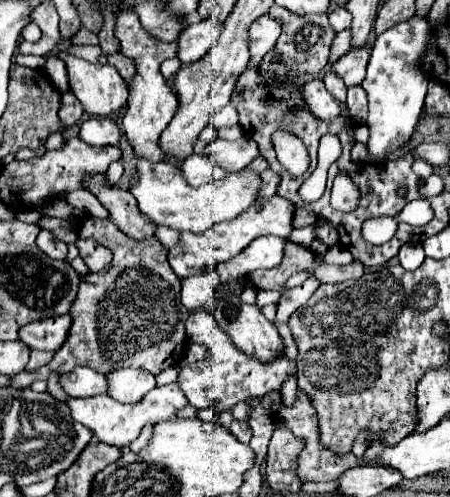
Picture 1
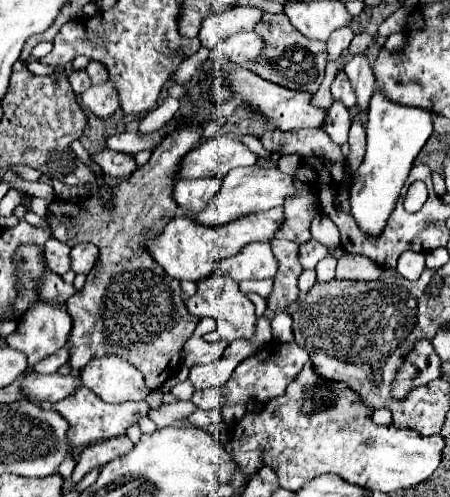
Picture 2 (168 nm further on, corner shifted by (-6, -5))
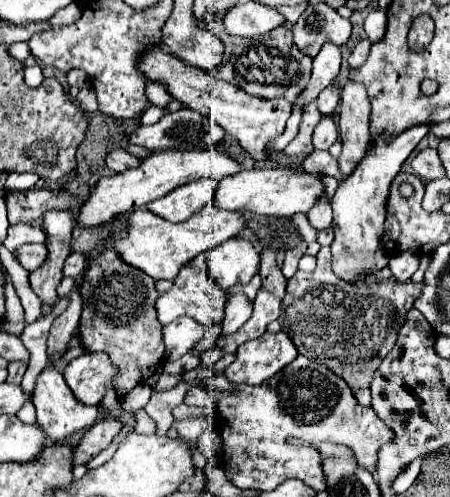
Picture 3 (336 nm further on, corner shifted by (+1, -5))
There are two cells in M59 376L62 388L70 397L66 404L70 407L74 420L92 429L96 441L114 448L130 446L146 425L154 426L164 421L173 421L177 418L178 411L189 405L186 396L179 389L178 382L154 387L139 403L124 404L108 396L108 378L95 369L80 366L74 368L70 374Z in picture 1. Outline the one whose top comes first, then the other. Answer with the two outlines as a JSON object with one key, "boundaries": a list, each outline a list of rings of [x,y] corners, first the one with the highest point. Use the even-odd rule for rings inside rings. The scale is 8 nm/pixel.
{"boundaries":[[[[80,366],[74,368],[70,374],[63,374],[60,376],[60,383],[64,391],[70,398],[88,398],[98,395],[107,395],[109,393],[108,378],[90,367]]],[[[175,382],[164,387],[154,387],[139,403],[119,403],[107,394],[88,398],[70,398],[66,404],[70,407],[75,421],[92,429],[96,441],[112,445],[114,448],[123,448],[130,446],[140,436],[146,425],[154,426],[157,423],[176,419],[178,411],[186,408],[189,402],[179,389],[178,382]]]]}

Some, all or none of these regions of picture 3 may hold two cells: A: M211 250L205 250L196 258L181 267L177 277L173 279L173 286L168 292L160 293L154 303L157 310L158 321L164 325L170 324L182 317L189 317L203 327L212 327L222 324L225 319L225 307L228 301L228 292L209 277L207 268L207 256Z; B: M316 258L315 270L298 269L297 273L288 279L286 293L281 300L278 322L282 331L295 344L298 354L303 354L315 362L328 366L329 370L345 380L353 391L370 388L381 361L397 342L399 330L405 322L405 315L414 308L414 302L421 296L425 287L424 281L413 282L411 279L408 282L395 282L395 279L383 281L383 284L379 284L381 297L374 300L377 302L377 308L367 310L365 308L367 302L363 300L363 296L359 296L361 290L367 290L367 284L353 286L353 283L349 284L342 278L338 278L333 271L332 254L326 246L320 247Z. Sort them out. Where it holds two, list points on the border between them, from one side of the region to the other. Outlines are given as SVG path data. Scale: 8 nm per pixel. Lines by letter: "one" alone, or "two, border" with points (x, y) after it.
A: one
B: one

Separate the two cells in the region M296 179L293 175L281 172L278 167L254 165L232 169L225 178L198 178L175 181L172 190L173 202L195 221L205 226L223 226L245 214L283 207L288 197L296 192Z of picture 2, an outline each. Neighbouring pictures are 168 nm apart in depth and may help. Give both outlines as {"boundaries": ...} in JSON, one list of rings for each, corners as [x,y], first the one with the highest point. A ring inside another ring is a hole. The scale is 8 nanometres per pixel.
{"boundaries":[[[[254,165],[232,169],[223,178],[220,191],[212,197],[211,202],[194,216],[195,221],[205,223],[205,226],[223,226],[245,214],[259,213],[265,210],[283,207],[288,197],[296,192],[296,179],[293,175],[281,172],[278,167]]],[[[215,177],[175,181],[172,190],[173,202],[176,202],[182,212],[195,216],[220,191],[222,182],[223,179]]]]}

